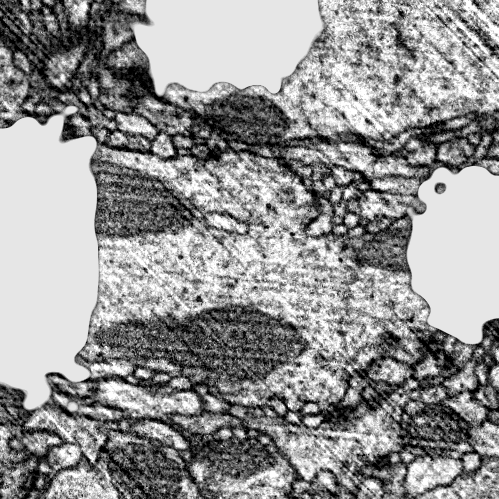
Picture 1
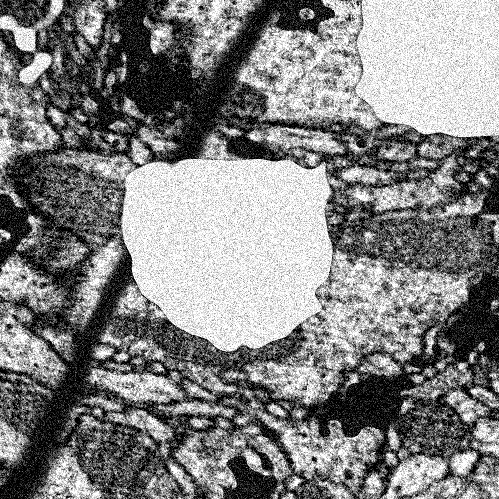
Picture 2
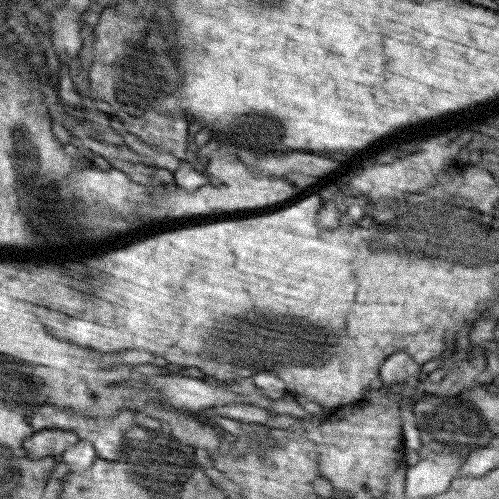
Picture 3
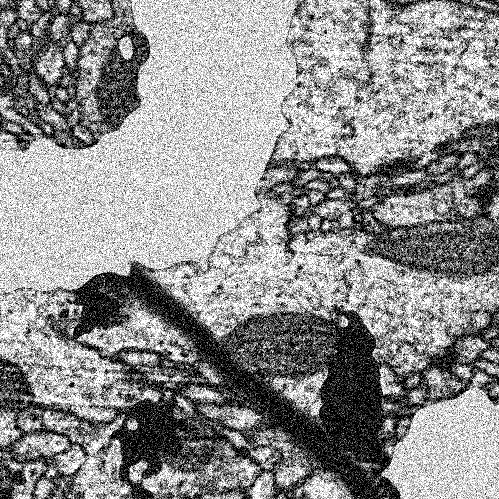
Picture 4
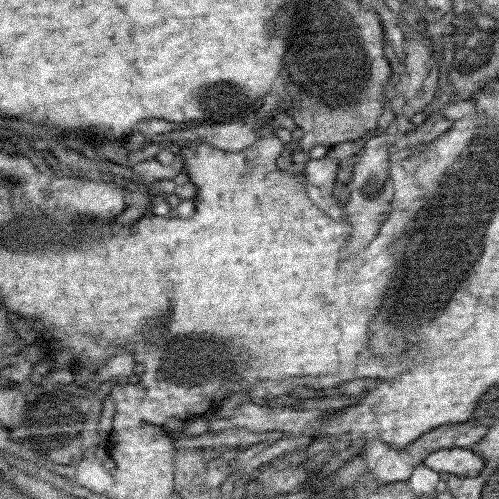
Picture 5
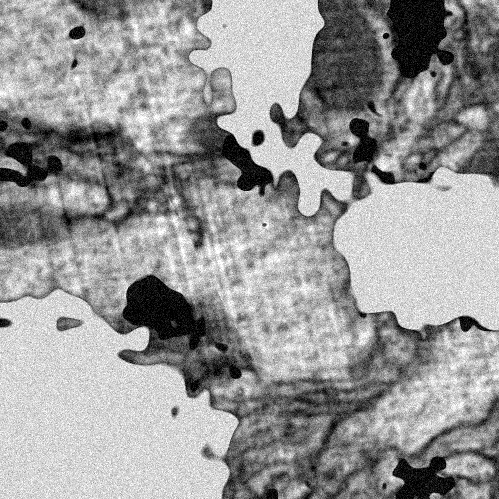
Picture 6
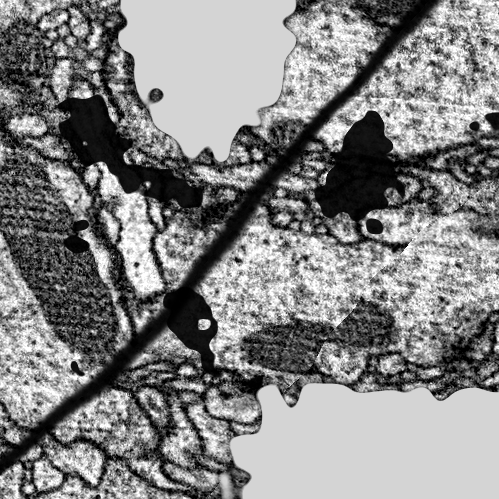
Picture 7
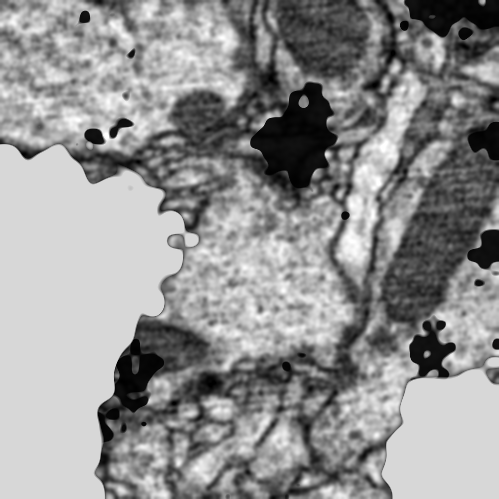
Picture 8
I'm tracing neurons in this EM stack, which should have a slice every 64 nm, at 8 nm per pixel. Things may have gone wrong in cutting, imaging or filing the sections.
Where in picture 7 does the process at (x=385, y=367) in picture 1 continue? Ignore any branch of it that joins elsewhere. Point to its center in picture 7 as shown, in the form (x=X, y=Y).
(x=393, y=364)

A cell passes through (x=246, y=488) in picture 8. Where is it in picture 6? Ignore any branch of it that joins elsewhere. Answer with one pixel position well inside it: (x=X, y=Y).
(x=299, y=489)

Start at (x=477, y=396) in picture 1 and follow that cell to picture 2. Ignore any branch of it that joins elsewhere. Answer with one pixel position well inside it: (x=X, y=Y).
(x=483, y=395)

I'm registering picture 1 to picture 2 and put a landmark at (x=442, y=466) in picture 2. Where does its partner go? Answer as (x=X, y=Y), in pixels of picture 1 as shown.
(x=450, y=470)

